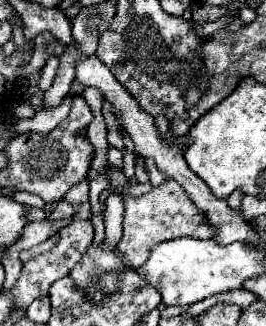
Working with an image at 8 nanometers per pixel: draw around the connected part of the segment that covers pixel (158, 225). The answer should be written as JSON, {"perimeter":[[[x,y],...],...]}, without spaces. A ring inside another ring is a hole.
{"perimeter":[[[165,180],[153,186],[151,192],[135,198],[120,194],[125,205],[123,223],[125,226],[125,264],[129,268],[139,268],[149,258],[151,250],[167,240],[191,236],[191,238],[213,238],[215,228],[207,222],[207,216],[187,198],[175,180]]]}

